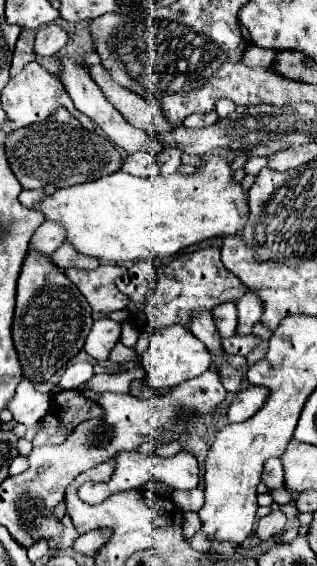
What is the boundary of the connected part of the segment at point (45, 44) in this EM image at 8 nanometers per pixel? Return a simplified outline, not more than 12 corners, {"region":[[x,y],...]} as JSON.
{"region":[[60,25],[38,29],[34,53],[56,55],[68,41]]}

